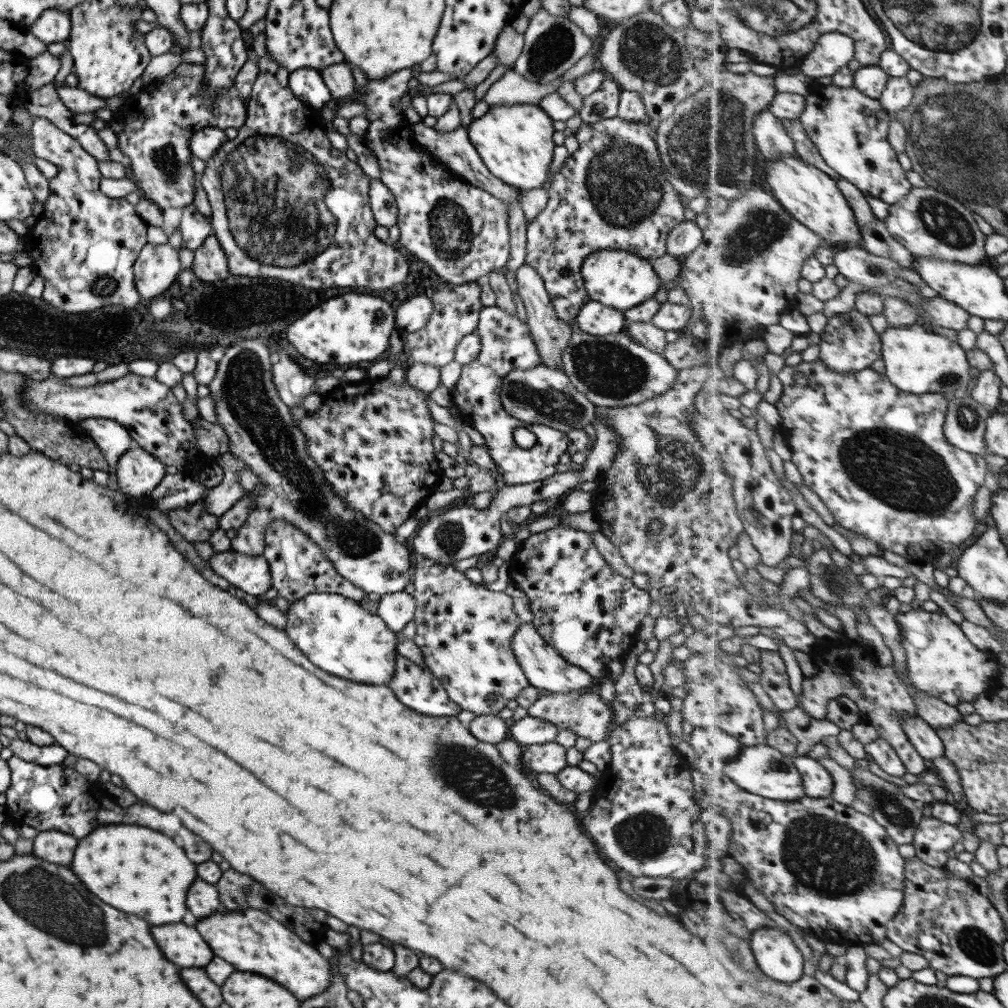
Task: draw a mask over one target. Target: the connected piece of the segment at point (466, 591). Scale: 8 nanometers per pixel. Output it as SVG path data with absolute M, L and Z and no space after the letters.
M419 558L414 564L414 586L412 596L416 608L413 621L416 634L413 641L422 651L424 664L431 674L440 680L447 696L458 704L461 710L472 712L475 716L498 715L510 700L514 700L529 686L512 650L512 635L522 625L522 620L513 607L513 598L505 591L486 588L483 582L471 582L455 565L438 563L428 558Z

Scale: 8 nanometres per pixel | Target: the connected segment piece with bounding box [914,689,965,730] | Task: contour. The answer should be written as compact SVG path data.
M914 689L914 694L919 705L919 716L936 730L948 730L964 722L965 716L960 713L958 707L936 700L937 697L917 689Z

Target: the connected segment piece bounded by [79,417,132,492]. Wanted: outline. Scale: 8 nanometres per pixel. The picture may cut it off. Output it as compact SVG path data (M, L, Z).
M85 418L82 419L82 424L79 426L100 447L102 454L108 461L108 465L110 465L107 487L122 492L118 488L118 482L116 482L116 465L122 454L129 449L132 436L130 436L126 427L107 418Z

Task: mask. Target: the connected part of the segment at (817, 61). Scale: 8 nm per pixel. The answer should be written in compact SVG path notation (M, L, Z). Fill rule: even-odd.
M842 33L825 34L802 63L802 74L812 78L833 77L841 68L849 66L856 57L857 42Z

